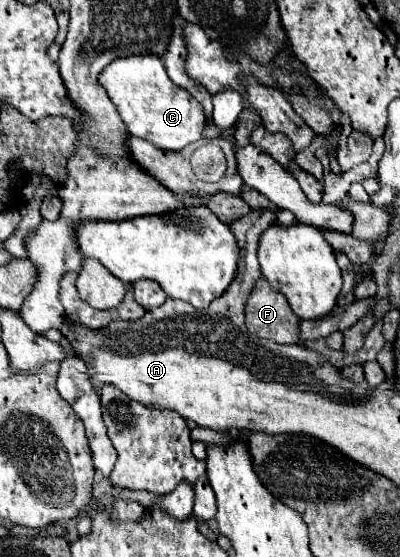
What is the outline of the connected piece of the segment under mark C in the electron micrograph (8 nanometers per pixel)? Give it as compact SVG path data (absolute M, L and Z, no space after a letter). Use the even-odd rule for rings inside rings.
M148 53L114 59L98 79L116 103L130 135L142 137L160 149L182 149L202 137L202 129L206 125L202 105L188 91L170 81L162 57Z

